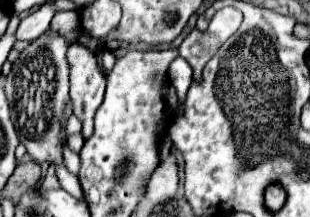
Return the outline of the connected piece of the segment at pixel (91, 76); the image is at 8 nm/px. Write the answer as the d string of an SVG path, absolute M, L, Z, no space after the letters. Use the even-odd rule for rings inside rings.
M75 42L68 48L66 60L70 69L70 100L73 114L82 122L84 138L90 138L94 130L94 114L102 104L106 89L106 76L100 72L94 54ZM74 54L78 60L74 60Z

